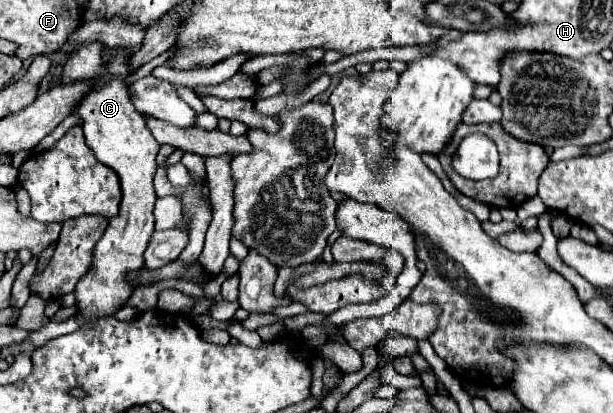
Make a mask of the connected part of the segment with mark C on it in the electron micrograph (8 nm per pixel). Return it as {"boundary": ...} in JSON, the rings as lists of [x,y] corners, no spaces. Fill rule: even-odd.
{"boundary":[[[106,76],[102,86],[94,86],[86,92],[80,102],[74,106],[72,114],[82,118],[82,128],[86,144],[94,150],[96,158],[110,166],[122,184],[122,202],[116,218],[110,218],[110,224],[102,240],[94,248],[92,268],[76,284],[76,306],[80,314],[80,324],[90,324],[98,316],[112,316],[130,296],[134,284],[126,280],[126,272],[138,270],[144,266],[144,250],[154,232],[154,186],[152,178],[156,172],[156,154],[160,144],[154,140],[150,130],[144,124],[144,118],[136,112],[128,84],[122,76]]]}

